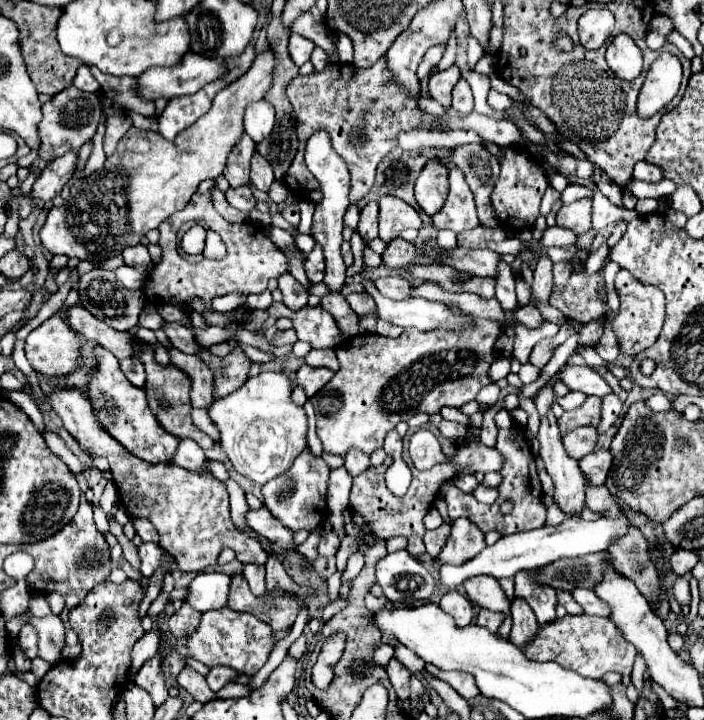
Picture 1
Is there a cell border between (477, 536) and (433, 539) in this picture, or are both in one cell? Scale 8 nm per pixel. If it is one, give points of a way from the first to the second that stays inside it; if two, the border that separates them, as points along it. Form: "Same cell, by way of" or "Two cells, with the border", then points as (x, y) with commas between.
Two cells, with the border (436, 561), (439, 558), (439, 555), (441, 554), (442, 548), (446, 545), (447, 539), (449, 538), (451, 532), (451, 525)

